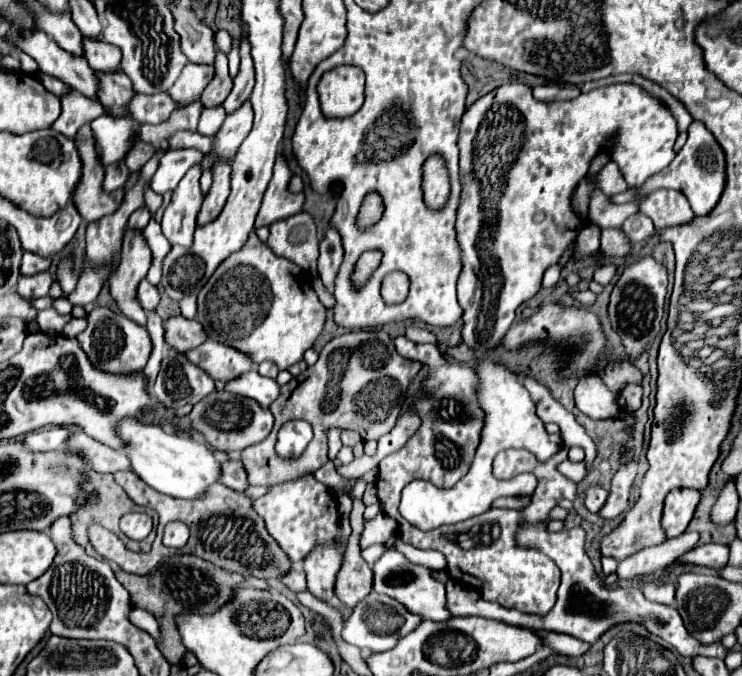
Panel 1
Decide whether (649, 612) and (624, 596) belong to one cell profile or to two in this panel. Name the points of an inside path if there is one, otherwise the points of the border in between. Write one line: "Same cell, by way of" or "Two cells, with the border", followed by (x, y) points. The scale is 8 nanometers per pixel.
Same cell, by way of (642, 610)

